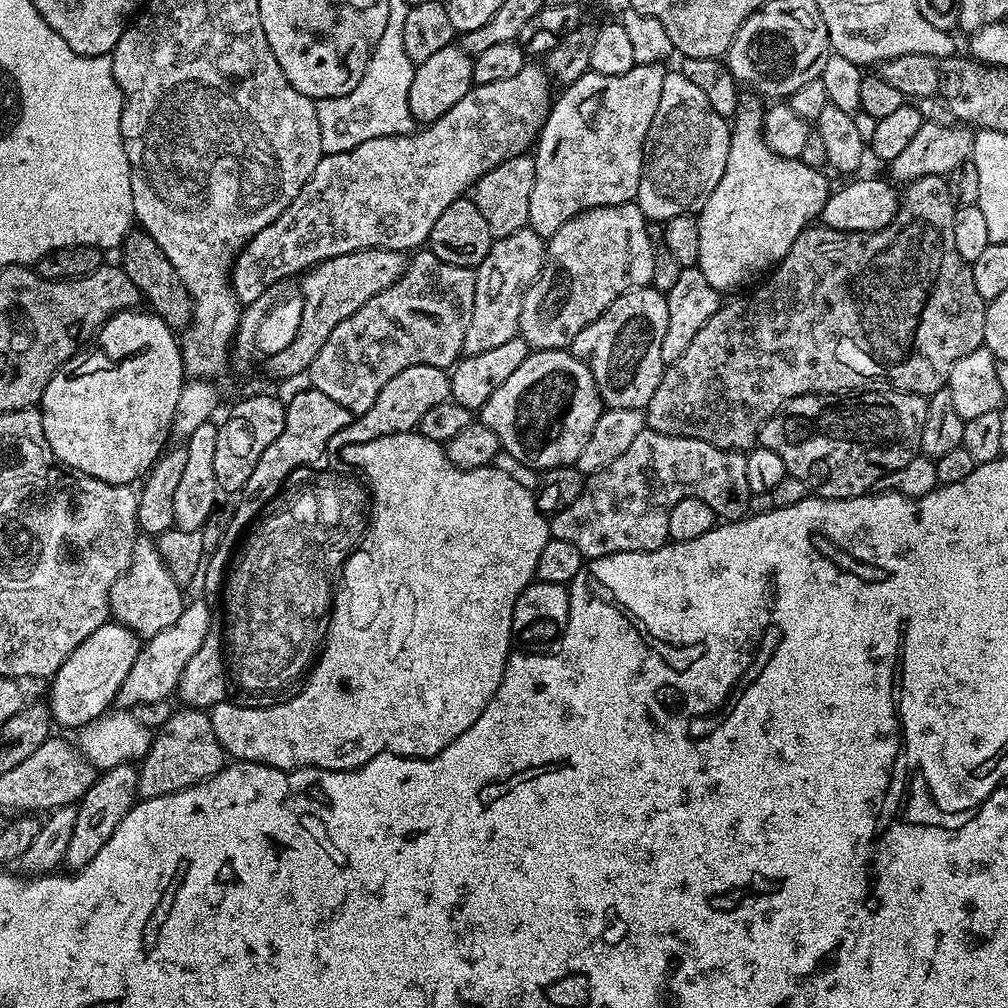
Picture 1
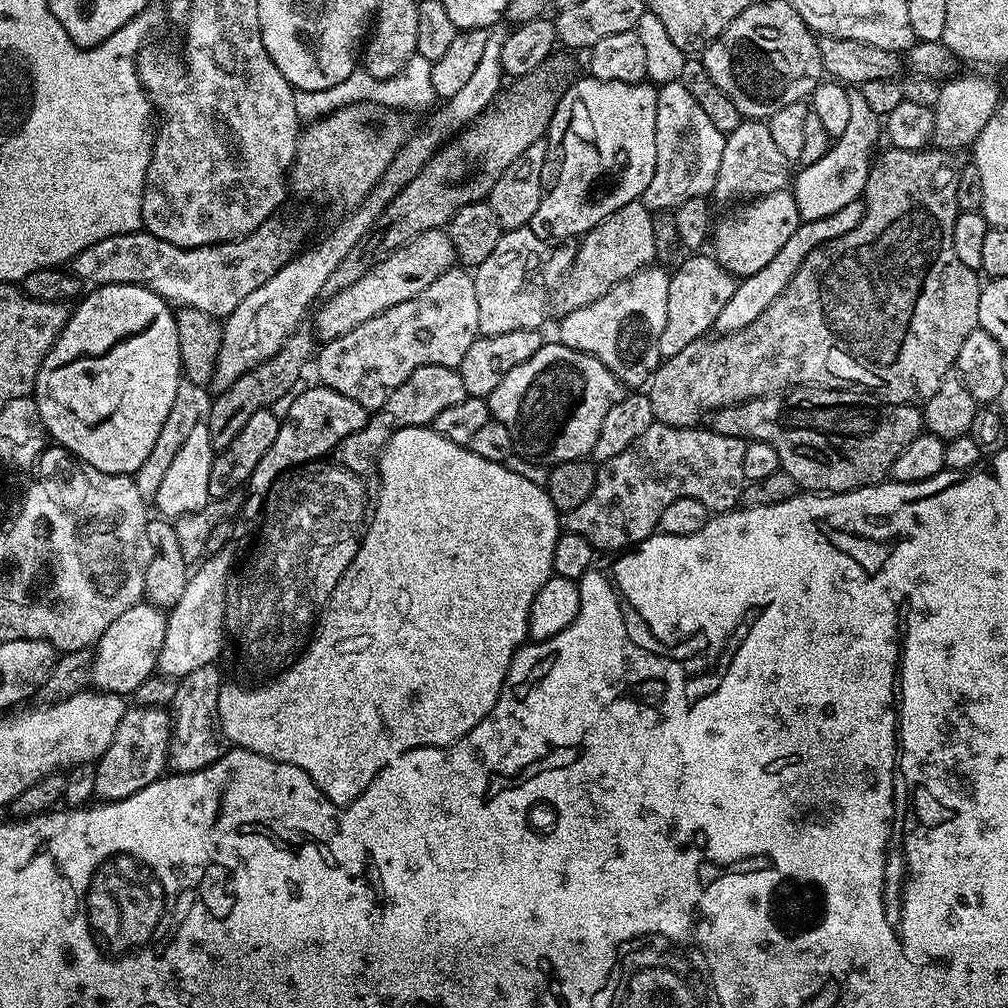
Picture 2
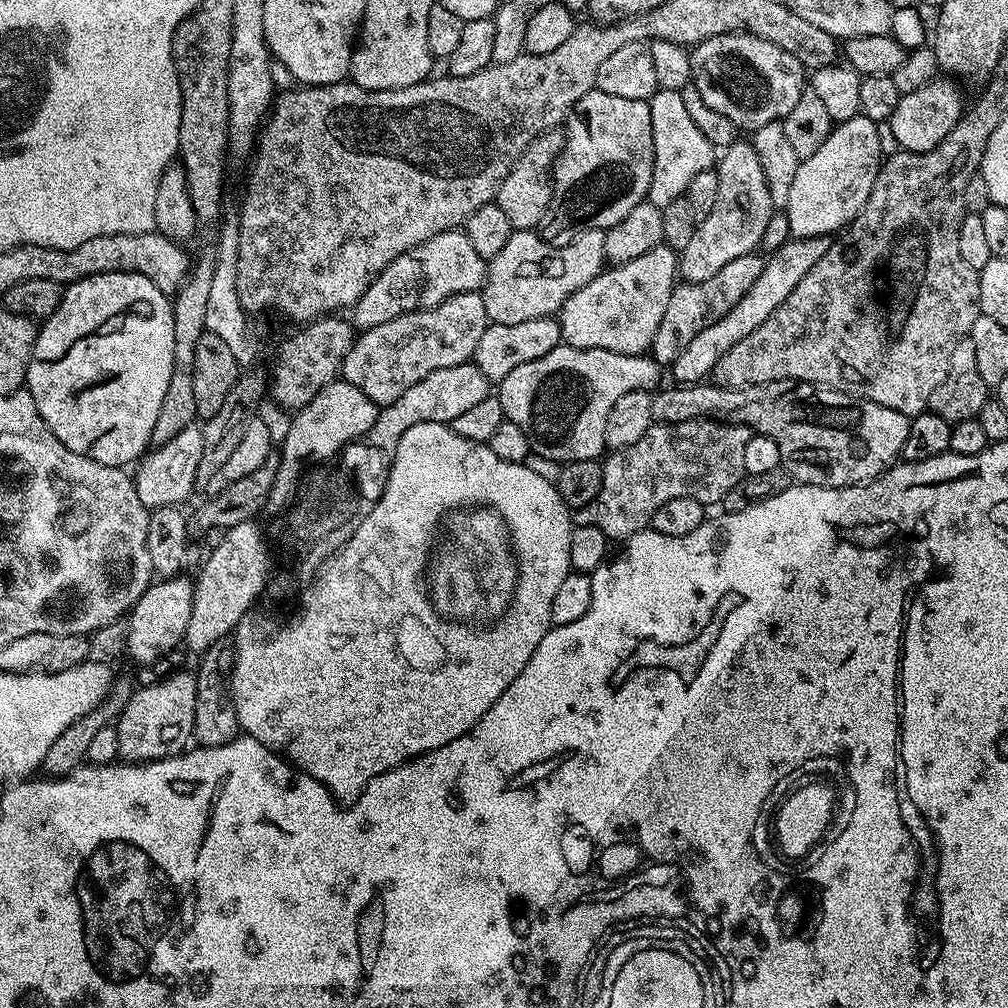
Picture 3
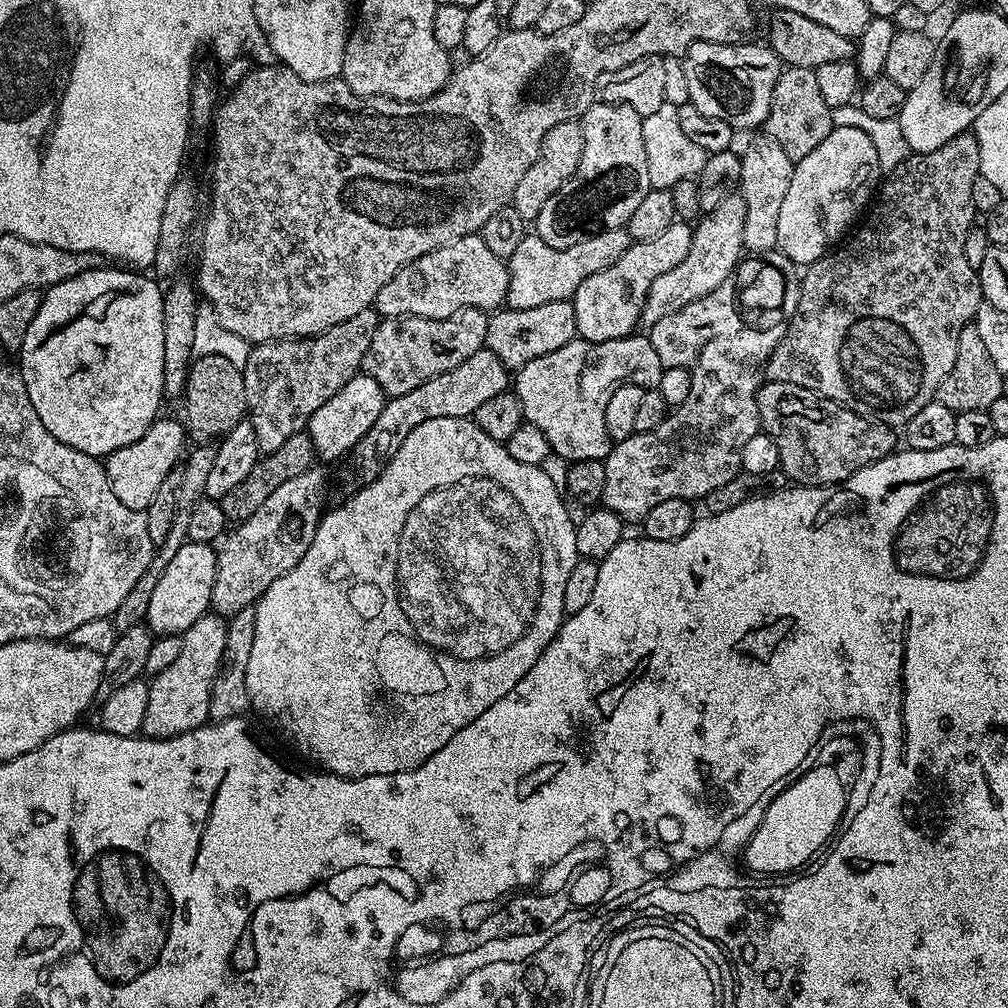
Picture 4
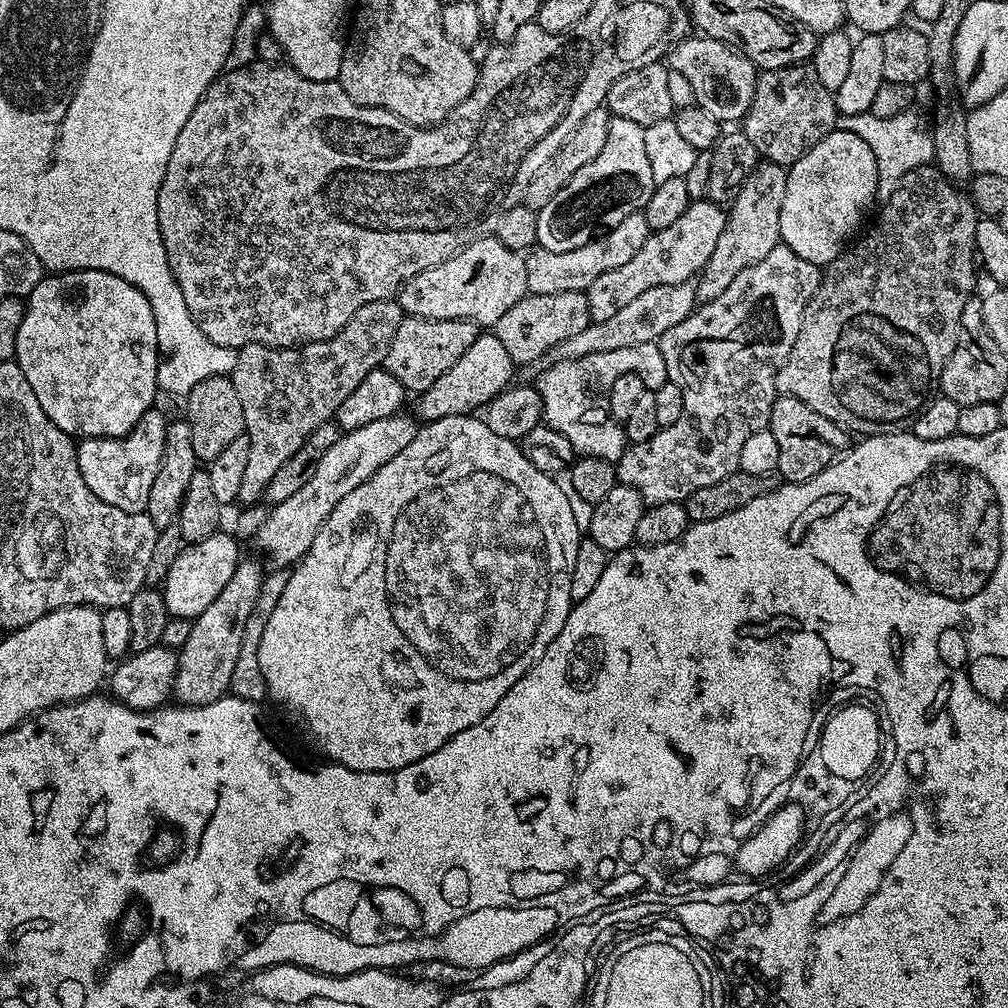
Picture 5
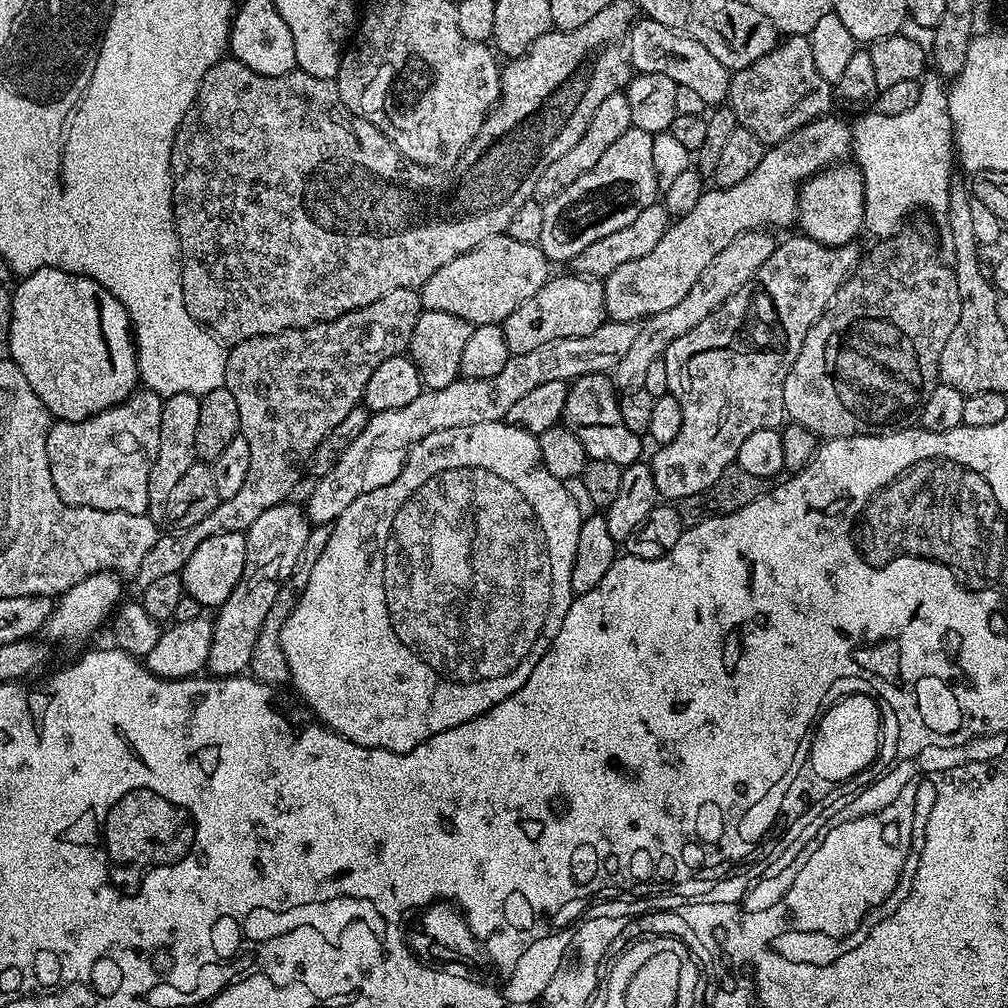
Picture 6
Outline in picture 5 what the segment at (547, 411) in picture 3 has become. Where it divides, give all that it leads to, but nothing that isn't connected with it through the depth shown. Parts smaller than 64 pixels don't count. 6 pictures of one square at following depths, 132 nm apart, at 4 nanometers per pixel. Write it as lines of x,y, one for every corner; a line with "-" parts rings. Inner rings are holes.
650,341
638,346
625,346
620,350
606,350
605,353
590,353
582,358
562,360
545,369
540,381
534,384
542,398
543,423
558,430
558,434
566,434
580,456
597,456
613,462
622,458
626,447
621,421
613,418
610,410
610,386
614,386
614,378
627,372
637,372
649,392
657,392
661,386
669,383
666,358
662,358
662,350

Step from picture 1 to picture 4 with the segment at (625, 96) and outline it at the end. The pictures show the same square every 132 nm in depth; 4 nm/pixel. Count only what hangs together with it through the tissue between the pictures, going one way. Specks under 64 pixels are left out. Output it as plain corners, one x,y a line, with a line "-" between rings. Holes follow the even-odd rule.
593,103
585,110
582,117
584,125
584,145
582,146
582,162
578,162
578,170
542,206
542,214
534,221
534,232
546,242
546,246
565,248
574,246
581,238
591,236
593,232
605,232
607,228
623,228
627,225
630,214
638,210
642,198
652,191
650,170
646,170
646,142
642,142
643,119
630,106
621,104

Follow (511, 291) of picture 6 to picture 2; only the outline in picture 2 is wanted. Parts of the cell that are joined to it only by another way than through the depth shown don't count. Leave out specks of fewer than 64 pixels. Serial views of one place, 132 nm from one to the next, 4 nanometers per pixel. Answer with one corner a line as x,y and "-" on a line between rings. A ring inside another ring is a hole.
444,228
419,232
410,242
406,242
387,258
377,262
369,272
362,274
358,282
327,297
323,301
325,304
320,309
315,309
314,335
317,341
327,342
342,338
342,334
350,334
354,326
362,326
362,322
390,310
390,306
398,306
398,302
406,302
422,294
422,290
426,290
426,286
430,286
434,278
447,272
456,263
456,251

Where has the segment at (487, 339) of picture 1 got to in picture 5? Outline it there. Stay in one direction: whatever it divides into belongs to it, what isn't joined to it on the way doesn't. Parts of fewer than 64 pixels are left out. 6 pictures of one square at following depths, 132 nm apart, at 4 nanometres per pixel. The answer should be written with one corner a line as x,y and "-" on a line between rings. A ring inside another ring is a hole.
643,211
630,214
630,218
622,218
618,226
607,229
590,242
582,246
574,246
574,250
546,250
539,246
531,249
524,256
526,266
526,282
531,294
562,294
563,292
587,292
588,288
606,270
614,270
625,262
630,262
638,250
646,242
650,229

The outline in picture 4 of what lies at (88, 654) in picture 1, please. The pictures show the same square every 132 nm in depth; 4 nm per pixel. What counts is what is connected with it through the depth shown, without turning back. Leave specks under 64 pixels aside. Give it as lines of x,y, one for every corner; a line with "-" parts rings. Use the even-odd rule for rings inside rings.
186,542
178,554
170,558
162,578
158,578
158,586
154,586
154,594
150,594
146,623
156,636
179,636
212,608
217,555
217,549
211,543

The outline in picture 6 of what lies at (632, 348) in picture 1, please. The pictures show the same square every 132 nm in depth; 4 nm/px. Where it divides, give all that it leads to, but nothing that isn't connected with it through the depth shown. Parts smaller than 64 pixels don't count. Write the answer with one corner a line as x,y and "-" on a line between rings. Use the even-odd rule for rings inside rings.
836,114
819,116
814,122
802,126
790,138
782,142
771,145
765,151
762,162
758,162
758,167
747,178
742,178
738,186
729,188
709,187
698,198
694,205
694,210
685,216
677,216
671,221
658,241
658,246
650,250
643,258
634,258
634,262
625,262
618,266
614,274
603,277
604,285
604,310
609,321
617,320
622,323
640,322
654,314
662,314
670,310
670,306
678,306
682,298
686,298
686,293
690,291
690,286
698,282
698,274
738,238
738,234
743,232
755,232
757,230
776,228
788,228
797,223
797,208
799,206
800,190
807,178
822,171
833,162
840,162
845,159
844,155
851,153
852,147
852,129
849,121
839,120

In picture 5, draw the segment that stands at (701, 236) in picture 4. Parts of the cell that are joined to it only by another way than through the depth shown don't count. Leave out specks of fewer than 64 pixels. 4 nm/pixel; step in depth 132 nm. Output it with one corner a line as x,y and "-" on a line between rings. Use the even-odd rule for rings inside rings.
693,281
651,287
645,293
638,294
629,305
622,306
613,317
593,321
586,330
582,330
582,334
574,334
566,338
566,342
554,346
548,352
547,363
559,364
562,360
582,358
590,353
605,353
606,350
620,350
625,346
638,346
648,341
655,343
671,326
680,325
695,311
697,302
696,285

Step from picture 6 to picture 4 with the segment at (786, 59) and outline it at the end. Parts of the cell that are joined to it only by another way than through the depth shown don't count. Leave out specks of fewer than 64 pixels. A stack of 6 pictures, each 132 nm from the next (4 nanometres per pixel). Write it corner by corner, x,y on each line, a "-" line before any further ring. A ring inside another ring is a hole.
785,67
774,86
774,98
770,102
770,114
764,119
763,131
778,142
792,161
804,159
817,149
833,130
832,107
822,98
818,78
811,68

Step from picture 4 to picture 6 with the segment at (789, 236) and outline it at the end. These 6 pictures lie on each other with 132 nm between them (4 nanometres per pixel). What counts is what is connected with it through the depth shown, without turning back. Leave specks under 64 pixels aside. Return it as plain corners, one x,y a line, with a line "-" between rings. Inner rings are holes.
853,163
829,165
807,178
800,190
797,208
798,226
806,236
814,241
832,247
853,243
856,238
854,236
863,229
864,216
864,176
859,167

